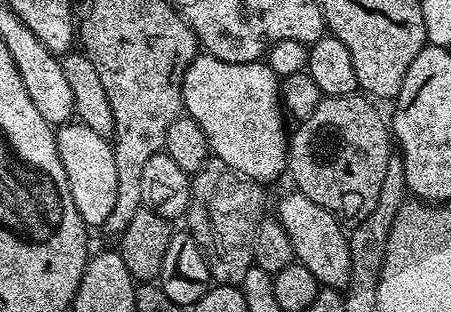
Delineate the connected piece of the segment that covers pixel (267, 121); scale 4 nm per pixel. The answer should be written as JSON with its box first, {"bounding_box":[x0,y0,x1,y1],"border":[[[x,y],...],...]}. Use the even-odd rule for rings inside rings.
{"bounding_box":[182,54,289,185],"border":[[[197,54],[186,69],[182,81],[182,97],[187,118],[198,121],[202,133],[206,133],[208,150],[221,159],[230,169],[261,185],[268,185],[271,179],[285,174],[288,165],[289,128],[284,128],[286,112],[280,98],[281,80],[268,67],[267,62],[231,63],[216,59],[210,54]]]}

